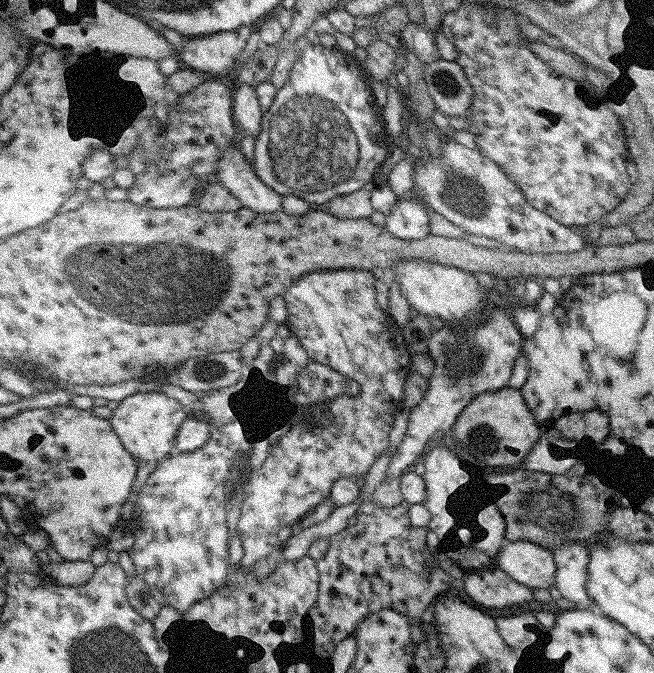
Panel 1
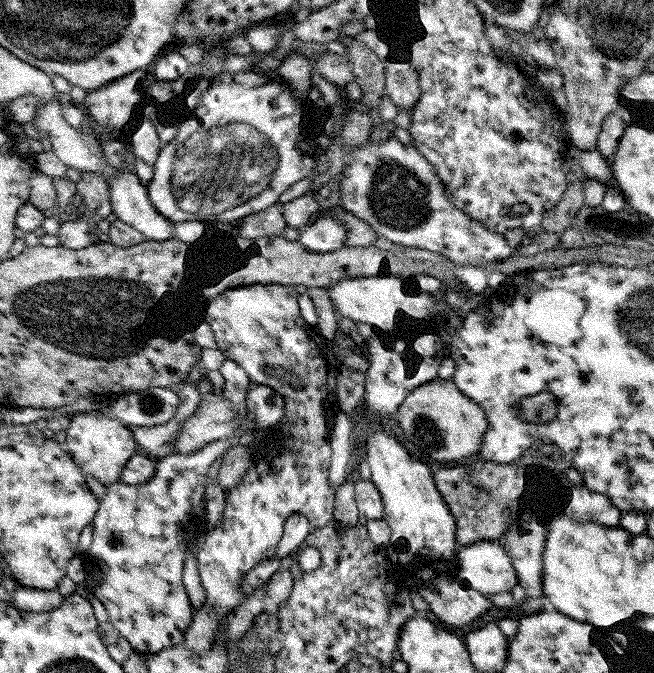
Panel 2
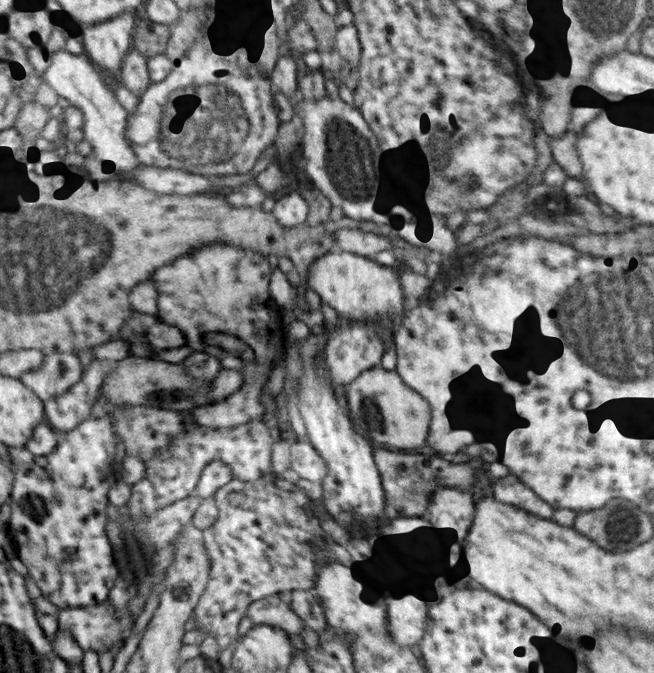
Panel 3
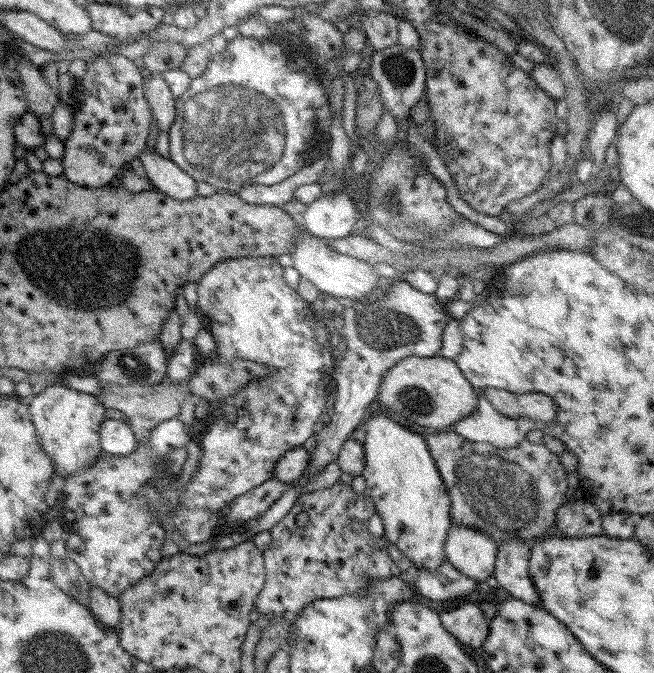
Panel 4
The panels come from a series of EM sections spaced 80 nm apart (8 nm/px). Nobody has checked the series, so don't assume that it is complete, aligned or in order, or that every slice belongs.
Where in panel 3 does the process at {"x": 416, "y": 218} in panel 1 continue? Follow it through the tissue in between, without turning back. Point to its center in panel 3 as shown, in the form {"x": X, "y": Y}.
{"x": 292, "y": 209}

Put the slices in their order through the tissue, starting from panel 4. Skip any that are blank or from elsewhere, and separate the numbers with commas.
4, 1, 2, 3

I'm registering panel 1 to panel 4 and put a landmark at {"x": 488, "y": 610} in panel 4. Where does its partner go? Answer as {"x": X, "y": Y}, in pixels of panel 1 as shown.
{"x": 553, "y": 621}

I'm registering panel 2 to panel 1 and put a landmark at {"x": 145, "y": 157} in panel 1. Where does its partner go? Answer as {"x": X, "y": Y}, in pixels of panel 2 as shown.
{"x": 59, "y": 204}

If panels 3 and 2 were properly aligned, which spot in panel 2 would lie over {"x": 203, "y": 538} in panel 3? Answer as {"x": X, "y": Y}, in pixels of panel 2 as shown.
{"x": 277, "y": 608}

